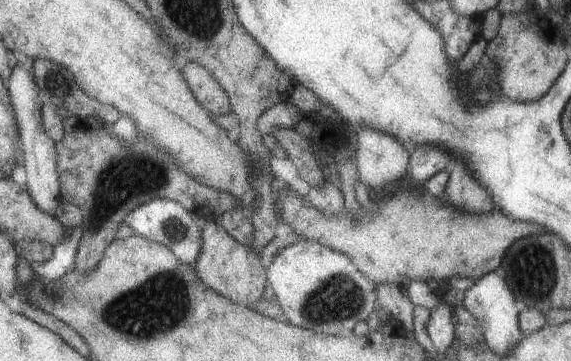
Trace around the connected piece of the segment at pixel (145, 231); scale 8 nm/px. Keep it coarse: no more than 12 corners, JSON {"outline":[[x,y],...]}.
{"outline":[[169,199],[129,211],[123,224],[192,268],[201,252],[195,214]]}

